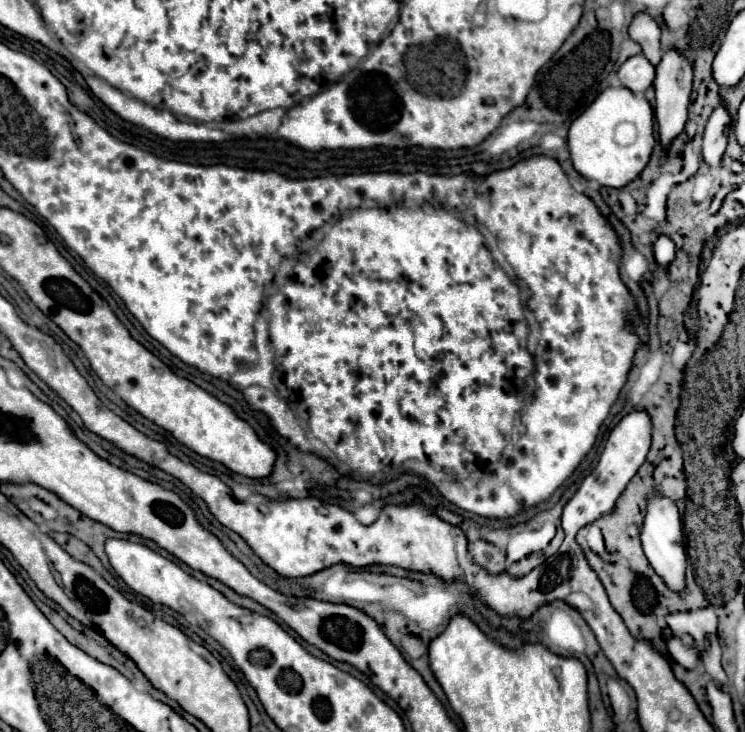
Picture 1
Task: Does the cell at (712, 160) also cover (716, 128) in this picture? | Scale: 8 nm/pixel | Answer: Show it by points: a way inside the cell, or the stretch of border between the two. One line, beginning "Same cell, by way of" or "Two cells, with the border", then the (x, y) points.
Same cell, by way of (709, 146)

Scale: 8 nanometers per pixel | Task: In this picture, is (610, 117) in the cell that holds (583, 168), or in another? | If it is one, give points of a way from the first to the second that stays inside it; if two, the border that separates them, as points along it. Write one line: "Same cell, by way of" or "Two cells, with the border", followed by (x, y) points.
Same cell, by way of (609, 154)

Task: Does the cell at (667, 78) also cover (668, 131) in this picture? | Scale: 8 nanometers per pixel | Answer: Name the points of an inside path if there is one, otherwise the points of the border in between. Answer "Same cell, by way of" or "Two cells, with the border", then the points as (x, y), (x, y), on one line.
Same cell, by way of (671, 105)

